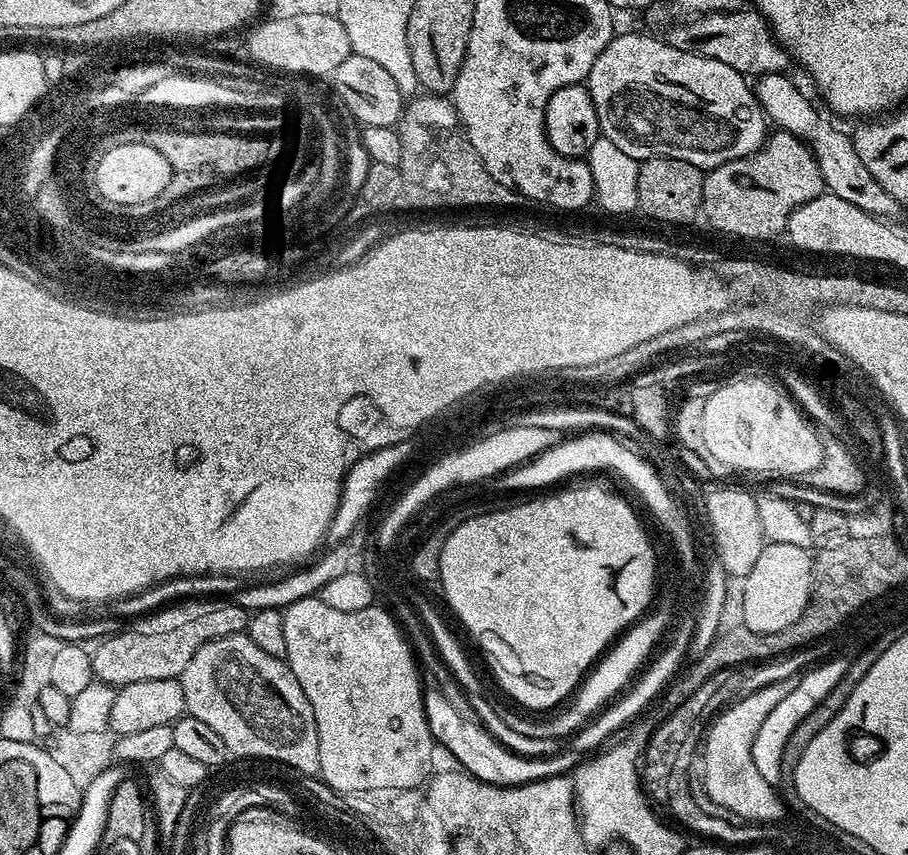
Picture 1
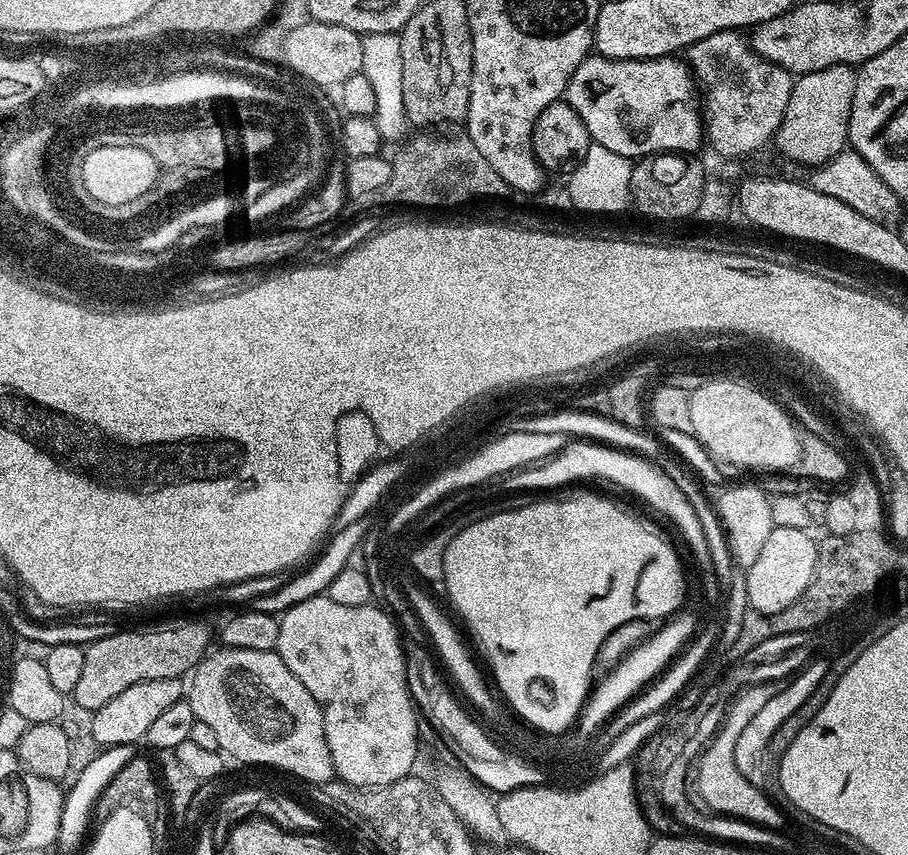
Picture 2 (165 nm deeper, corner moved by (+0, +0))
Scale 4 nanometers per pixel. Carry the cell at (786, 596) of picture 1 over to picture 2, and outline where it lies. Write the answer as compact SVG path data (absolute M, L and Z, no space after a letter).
M773 527L770 538L766 538L766 546L762 546L762 554L758 554L758 562L746 569L747 607L753 612L760 613L761 617L775 613L775 608L786 606L786 601L804 585L804 579L810 575L816 565L815 539L808 537L809 533L803 528L777 528Z

